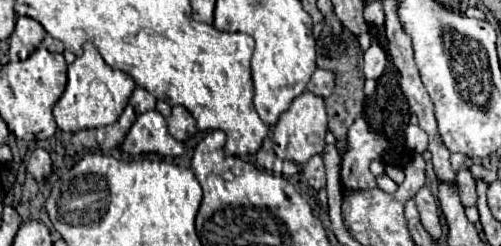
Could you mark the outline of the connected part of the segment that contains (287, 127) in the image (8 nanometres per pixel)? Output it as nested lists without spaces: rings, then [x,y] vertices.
[[[304,91],[302,95],[298,95],[290,109],[284,111],[280,115],[280,119],[276,121],[274,129],[272,129],[272,139],[274,139],[274,151],[278,157],[294,161],[298,165],[306,163],[312,155],[322,153],[324,149],[324,135],[328,129],[328,113],[326,113],[326,105],[324,99],[320,95],[314,95],[310,91]]]

